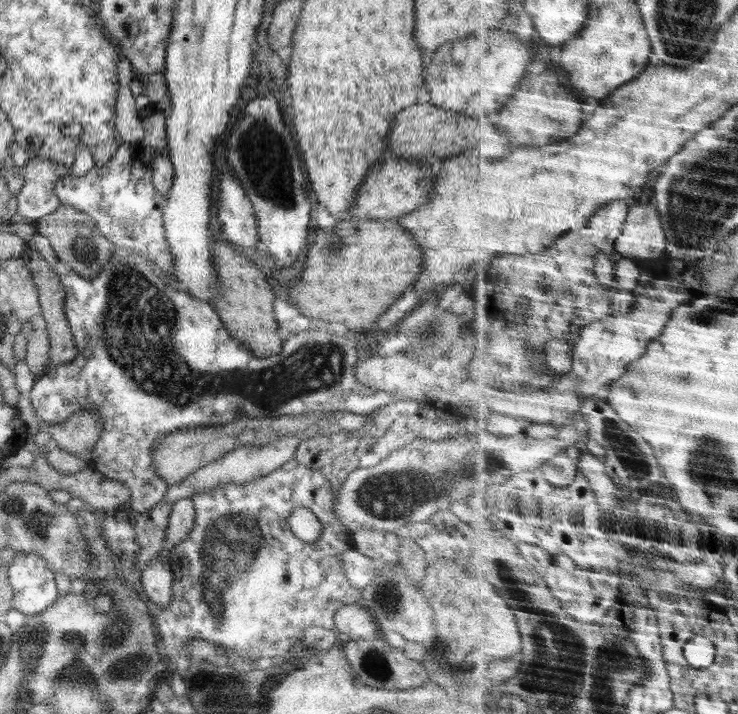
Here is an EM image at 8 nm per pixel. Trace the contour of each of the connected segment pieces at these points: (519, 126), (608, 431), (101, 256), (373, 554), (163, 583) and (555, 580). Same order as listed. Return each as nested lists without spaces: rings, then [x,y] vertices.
[[[556,70],[538,76],[526,76],[521,82],[522,90],[518,89],[516,92],[518,96],[514,96],[495,116],[499,132],[511,136],[517,145],[526,146],[548,146],[576,136],[582,130],[584,120],[582,98],[577,91],[568,90],[564,80],[566,76],[558,74]]]
[[[600,394],[589,396],[581,402],[579,415],[589,422],[589,438],[602,444],[604,459],[608,464],[608,474],[616,484],[630,490],[648,490],[662,482],[662,470],[656,460],[654,447],[631,424],[628,424],[618,411]]]
[[[61,204],[54,212],[37,220],[37,230],[48,238],[58,260],[66,262],[70,268],[84,279],[98,276],[98,272],[109,262],[115,245],[97,229],[96,223],[85,213],[69,204]]]
[[[363,526],[352,534],[354,551],[380,563],[398,563],[398,534]]]
[[[156,558],[143,569],[140,576],[144,594],[152,604],[166,609],[171,601],[171,590],[174,580],[168,558]]]
[[[550,566],[542,568],[542,578],[546,580],[552,594],[562,600],[564,608],[580,622],[592,624],[592,622],[602,622],[608,610],[618,602],[620,596],[620,586],[622,578],[612,572],[612,570],[590,570],[590,568],[576,568],[576,570],[566,570],[560,566]]]

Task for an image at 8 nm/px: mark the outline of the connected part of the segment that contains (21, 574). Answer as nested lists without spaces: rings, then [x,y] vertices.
[[[17,552],[8,569],[14,609],[20,613],[26,616],[40,614],[59,597],[55,572],[35,553]]]

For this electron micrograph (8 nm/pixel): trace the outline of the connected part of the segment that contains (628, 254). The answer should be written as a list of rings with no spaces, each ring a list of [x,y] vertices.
[[[656,202],[634,204],[616,250],[626,258],[661,260],[666,256],[668,237]]]

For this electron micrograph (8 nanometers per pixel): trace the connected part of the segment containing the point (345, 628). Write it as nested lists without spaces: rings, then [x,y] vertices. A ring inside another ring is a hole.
[[[347,604],[341,607],[334,614],[335,628],[348,634],[353,641],[361,638],[370,640],[376,636],[379,625],[374,622],[374,618],[362,606]]]

